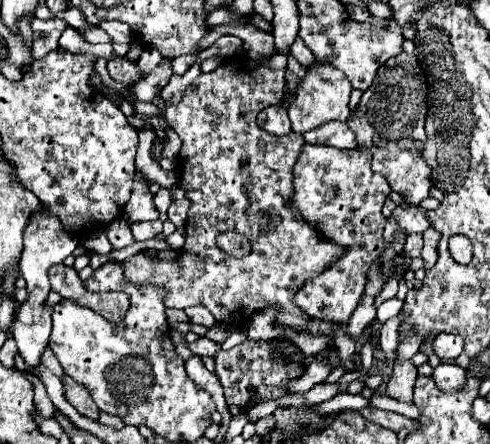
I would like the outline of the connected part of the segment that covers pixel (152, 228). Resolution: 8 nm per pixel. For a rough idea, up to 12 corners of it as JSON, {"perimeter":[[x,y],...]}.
{"perimeter":[[163,221],[131,225],[135,241],[147,241],[163,231]]}

